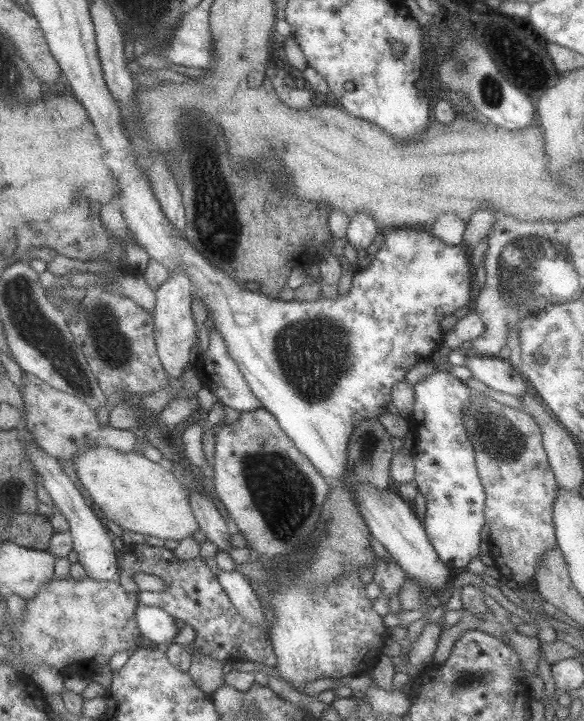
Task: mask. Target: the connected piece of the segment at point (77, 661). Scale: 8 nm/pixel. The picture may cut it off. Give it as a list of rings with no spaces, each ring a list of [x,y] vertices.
[[[69,575],[66,577],[55,577],[52,576],[49,581],[41,584],[39,590],[35,595],[29,597],[25,601],[25,611],[23,611],[23,619],[15,619],[9,627],[5,628],[11,632],[13,639],[11,640],[11,646],[9,646],[9,651],[15,655],[17,660],[21,661],[23,665],[23,670],[30,669],[31,671],[38,670],[40,665],[47,666],[49,669],[54,669],[57,673],[71,677],[76,675],[79,677],[87,678],[97,672],[97,668],[101,665],[109,663],[109,660],[113,654],[117,654],[123,650],[129,653],[135,651],[138,647],[135,644],[135,639],[139,636],[139,629],[137,628],[137,623],[135,622],[135,608],[137,608],[138,600],[134,593],[127,592],[119,583],[114,581],[98,581],[94,578],[86,576],[84,579],[75,580]]]

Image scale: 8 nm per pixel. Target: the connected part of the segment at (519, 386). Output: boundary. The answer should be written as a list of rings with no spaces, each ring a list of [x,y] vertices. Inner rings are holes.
[[[467,352],[464,366],[471,372],[472,378],[480,380],[485,386],[503,394],[519,398],[527,390],[526,380],[517,369],[499,357],[481,356]]]

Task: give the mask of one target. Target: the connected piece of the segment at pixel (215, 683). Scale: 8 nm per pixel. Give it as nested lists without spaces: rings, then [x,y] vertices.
[[[193,650],[186,674],[193,680],[195,687],[208,696],[223,685],[221,662]]]

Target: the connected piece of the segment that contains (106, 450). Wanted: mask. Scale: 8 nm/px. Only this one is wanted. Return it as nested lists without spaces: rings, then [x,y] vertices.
[[[93,446],[73,456],[74,470],[96,509],[122,529],[164,540],[183,540],[199,530],[187,503],[187,489],[164,463],[155,463],[143,455],[119,452],[115,448]]]

